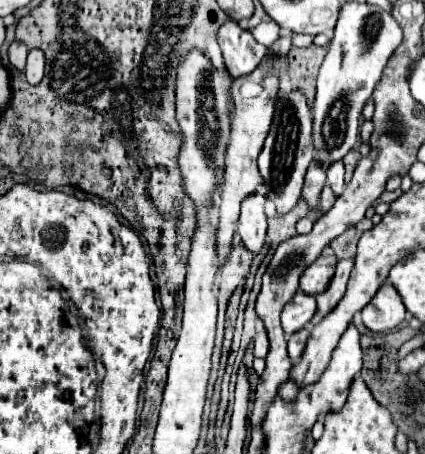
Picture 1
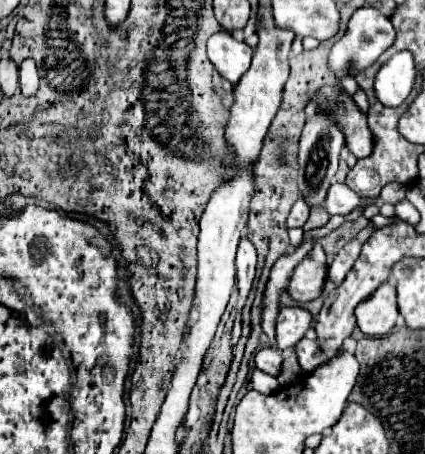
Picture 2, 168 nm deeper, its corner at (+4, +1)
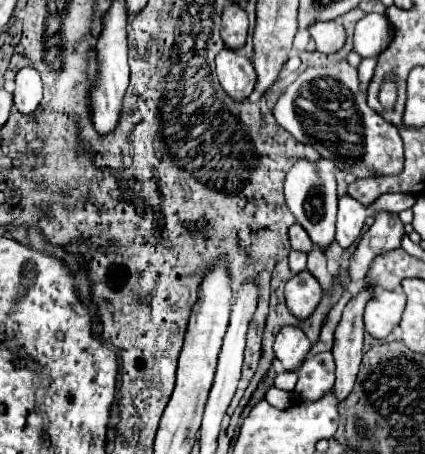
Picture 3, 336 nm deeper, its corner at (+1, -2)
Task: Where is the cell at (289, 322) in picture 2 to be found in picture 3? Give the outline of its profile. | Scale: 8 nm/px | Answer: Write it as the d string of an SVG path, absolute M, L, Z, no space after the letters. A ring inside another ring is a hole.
M285 326L277 338L275 338L275 358L281 360L283 368L287 372L293 372L297 370L303 360L307 358L309 350L311 350L311 342L307 340L307 336L303 334L303 330L299 328L291 328L291 326Z

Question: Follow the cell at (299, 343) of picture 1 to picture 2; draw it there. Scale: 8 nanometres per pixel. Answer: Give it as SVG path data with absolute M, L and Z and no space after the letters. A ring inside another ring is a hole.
M302 337L296 347L294 347L296 355L298 355L298 363L304 371L304 375L308 375L312 369L316 369L320 363L328 361L328 357L324 353L320 353L318 349L318 343L316 341L310 341L308 337Z

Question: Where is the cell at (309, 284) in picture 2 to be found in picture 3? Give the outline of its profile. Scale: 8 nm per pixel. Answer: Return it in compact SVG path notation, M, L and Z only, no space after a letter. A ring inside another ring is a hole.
M307 270L293 276L285 286L287 308L299 320L307 320L313 314L313 310L321 302L321 296L323 296L323 290L319 282Z

